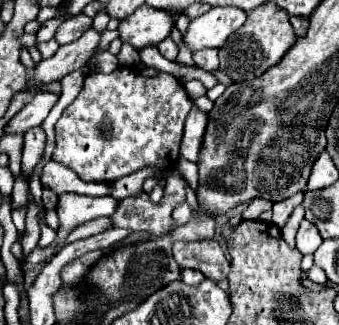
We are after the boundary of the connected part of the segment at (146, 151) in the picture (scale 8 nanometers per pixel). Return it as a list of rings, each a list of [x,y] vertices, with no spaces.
[[[117,67],[113,73],[89,73],[75,101],[63,111],[55,125],[55,151],[53,159],[73,169],[83,181],[115,181],[141,167],[173,169],[179,157],[183,137],[183,123],[193,107],[181,81],[169,73],[143,77],[131,67]]]

